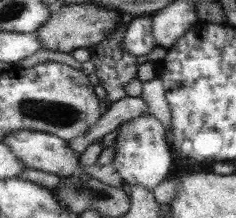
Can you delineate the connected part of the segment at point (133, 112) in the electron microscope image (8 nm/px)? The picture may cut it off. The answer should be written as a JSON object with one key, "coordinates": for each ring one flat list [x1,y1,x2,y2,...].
{"coordinates":[[123,97,119,102,113,103,106,111,103,117,99,118,99,122,95,126,89,128,83,136,69,142,69,147,72,147,81,157,85,148,91,144,96,143,100,137,113,132,117,126,129,122,135,118,148,115,149,107,141,97]]}

